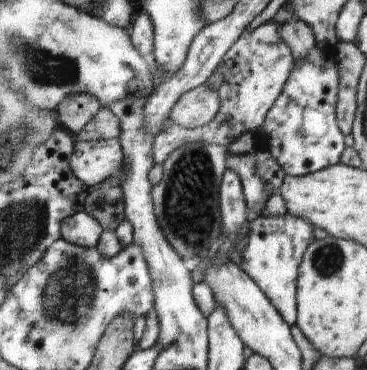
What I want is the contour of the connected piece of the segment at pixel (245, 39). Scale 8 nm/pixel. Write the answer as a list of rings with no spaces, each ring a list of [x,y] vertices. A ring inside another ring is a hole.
[[[273,20],[255,28],[253,32],[245,30],[242,33],[242,36],[228,49],[217,68],[222,70],[224,79],[224,84],[218,89],[222,100],[218,116],[205,127],[197,129],[185,129],[176,123],[165,127],[154,136],[154,165],[162,165],[173,150],[182,147],[188,141],[227,146],[247,132],[259,133],[269,110],[285,90],[296,66],[289,46],[278,37],[278,28],[277,22]]]

